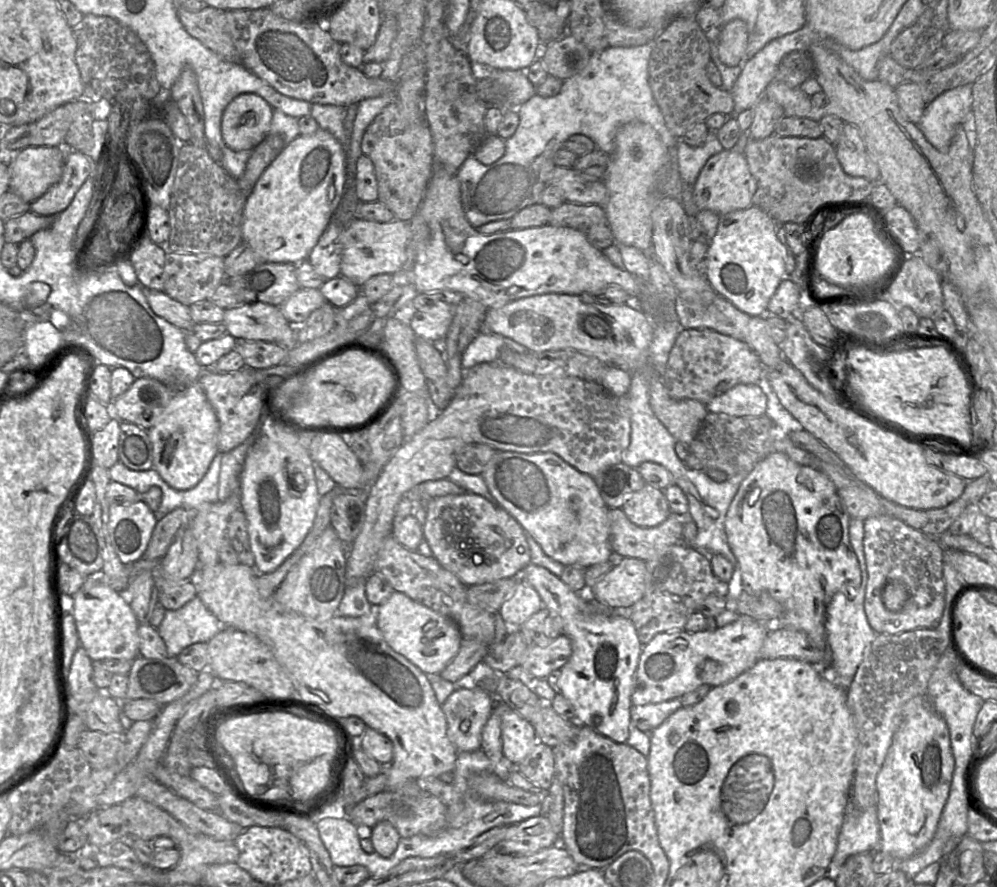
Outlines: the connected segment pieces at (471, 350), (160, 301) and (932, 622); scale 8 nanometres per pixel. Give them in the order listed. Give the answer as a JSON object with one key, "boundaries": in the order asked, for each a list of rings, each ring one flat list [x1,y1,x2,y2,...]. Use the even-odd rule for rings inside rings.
{"boundaries":[[[481,332,463,352,461,365,464,372,479,363,498,360,503,348,510,348,518,353,531,352,510,338,496,333]],[[143,288,143,291,155,314,185,332,192,332,195,323,190,316,189,306,183,305,163,291,148,288]],[[888,515,870,517,863,523,863,548,868,573,864,609,872,629,879,635,935,628,945,606,944,548,936,538],[889,581,902,583,908,591,908,599,898,612,887,610,882,601,882,590]]]}

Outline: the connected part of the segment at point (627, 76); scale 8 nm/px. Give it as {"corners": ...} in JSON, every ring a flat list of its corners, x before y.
{"corners":[[655,40,637,47,610,47,592,53,586,67,578,74,563,81,560,92,545,98,536,93,535,86,524,70,501,70,483,65,472,64,472,70,477,79,490,79,503,89,503,102,497,106,501,109,517,108,519,125,514,135,505,140,504,155,491,165,483,165,471,154,461,165,457,172,460,182,461,203,465,217,469,224,477,229,487,223,511,219,522,209,540,204,542,191,548,185,550,174,556,167,555,153,563,148,564,142,574,134,589,137,596,148,611,154,615,146,615,137,618,129,632,121,640,121,651,125,659,134,669,153,669,162,661,168,655,179,657,193,669,196,681,203,683,180,678,165,677,144,680,138,675,137,665,124,662,112,654,99,649,83,649,60]]}

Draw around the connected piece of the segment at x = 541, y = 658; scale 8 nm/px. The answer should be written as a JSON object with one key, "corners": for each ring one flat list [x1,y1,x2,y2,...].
{"corners":[[561,634,546,647,529,645,522,656,520,666,537,679,546,679,552,671,561,669,571,654,571,641,566,635]]}

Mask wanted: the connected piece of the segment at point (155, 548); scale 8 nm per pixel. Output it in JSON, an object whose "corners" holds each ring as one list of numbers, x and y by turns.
{"corners":[[176,508,158,519,142,558,160,561,167,554,180,526,187,523,193,513,184,508]]}

